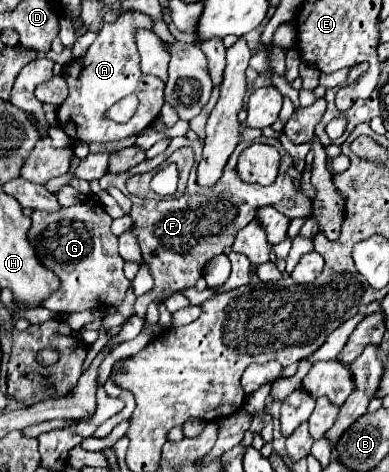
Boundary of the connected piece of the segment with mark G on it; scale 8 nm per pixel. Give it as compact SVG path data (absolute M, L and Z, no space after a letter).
M90 198L68 208L60 208L56 212L36 210L32 214L28 240L34 246L34 254L48 270L52 270L60 278L60 288L42 302L44 308L56 314L70 314L70 312L82 312L82 310L102 308L102 306L118 306L124 300L130 282L122 272L124 260L118 256L118 238L112 234L110 226L112 226L112 218L106 214L104 206Z

